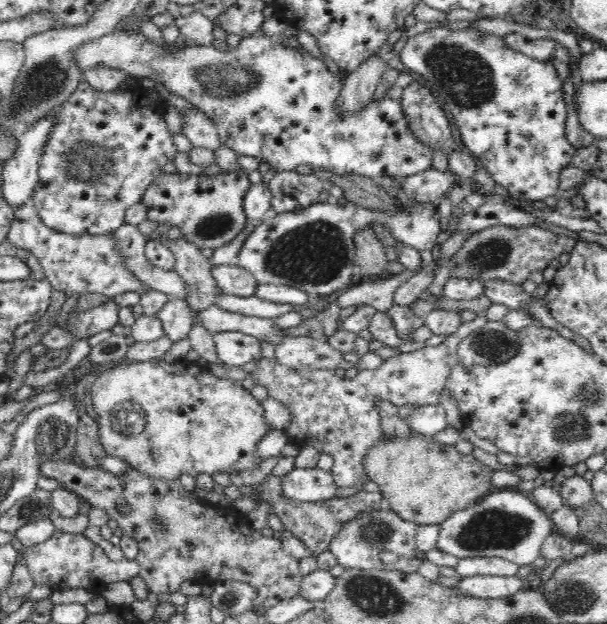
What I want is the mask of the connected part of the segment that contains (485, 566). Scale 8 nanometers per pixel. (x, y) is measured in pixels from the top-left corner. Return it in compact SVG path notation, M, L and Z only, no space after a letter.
M477 557L460 559L455 568L461 578L475 575L511 577L517 575L519 566L499 557Z

